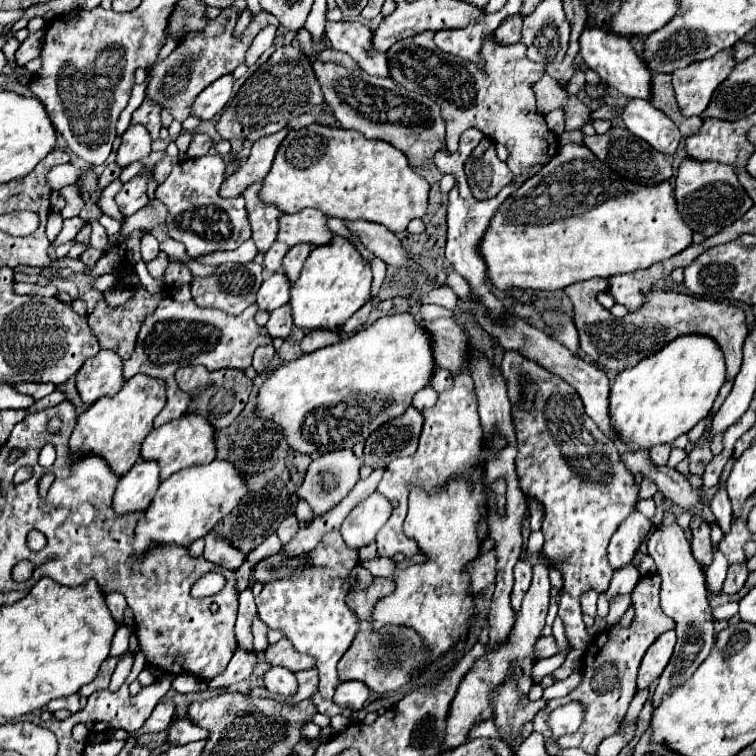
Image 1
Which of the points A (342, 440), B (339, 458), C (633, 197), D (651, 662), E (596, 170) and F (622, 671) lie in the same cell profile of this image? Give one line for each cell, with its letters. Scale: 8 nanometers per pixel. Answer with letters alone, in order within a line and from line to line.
A
B
C E
D
F

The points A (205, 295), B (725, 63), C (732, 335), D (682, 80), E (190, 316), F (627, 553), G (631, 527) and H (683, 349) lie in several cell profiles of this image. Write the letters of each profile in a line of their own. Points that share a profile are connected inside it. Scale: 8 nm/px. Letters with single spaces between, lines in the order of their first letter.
A
B D
C
E
F G
H

